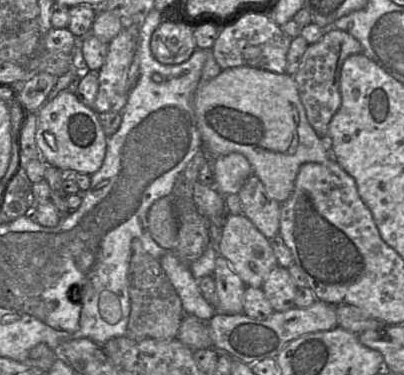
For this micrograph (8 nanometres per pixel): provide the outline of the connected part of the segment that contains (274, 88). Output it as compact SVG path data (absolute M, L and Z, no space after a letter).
M252 67L224 69L215 78L200 80L194 95L194 111L202 148L210 158L233 152L244 155L252 167L252 173L263 183L268 195L284 202L293 192L295 180L305 163L324 163L333 158L328 142L320 138L308 121L306 110L299 96L294 76L277 74Z

